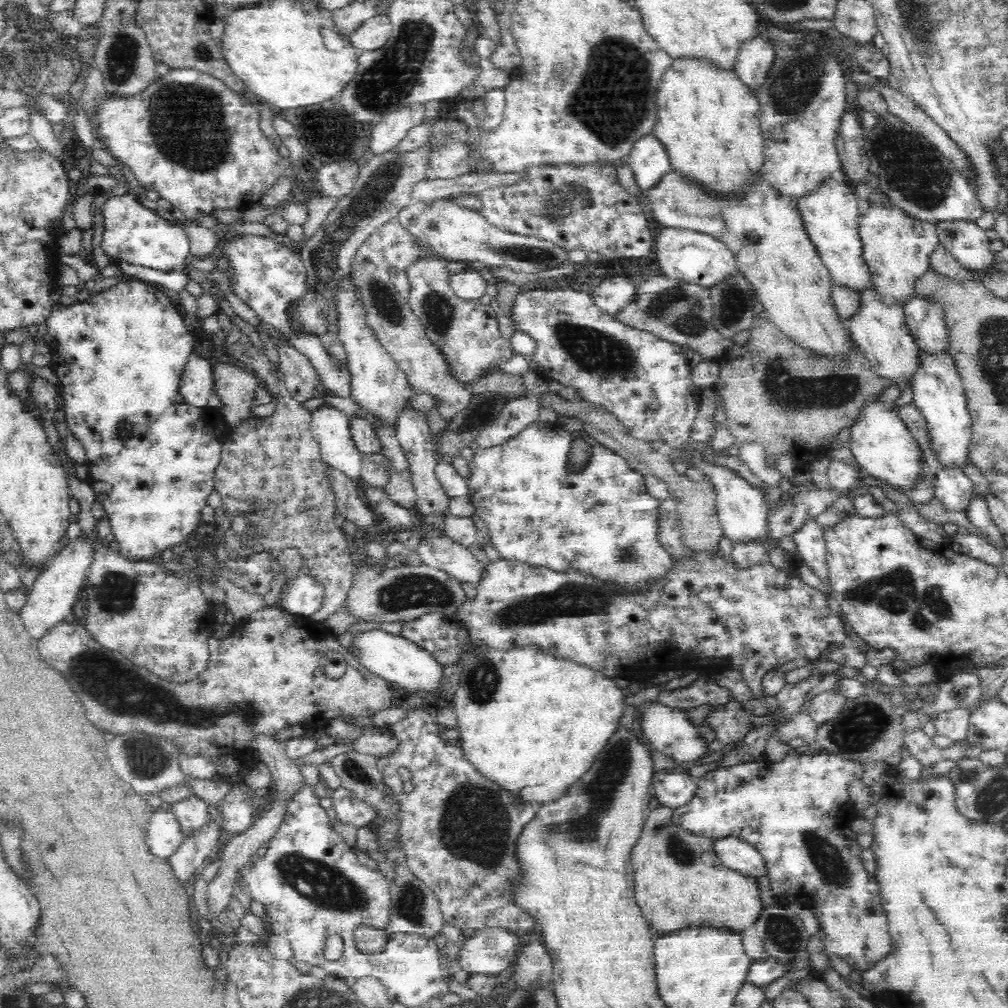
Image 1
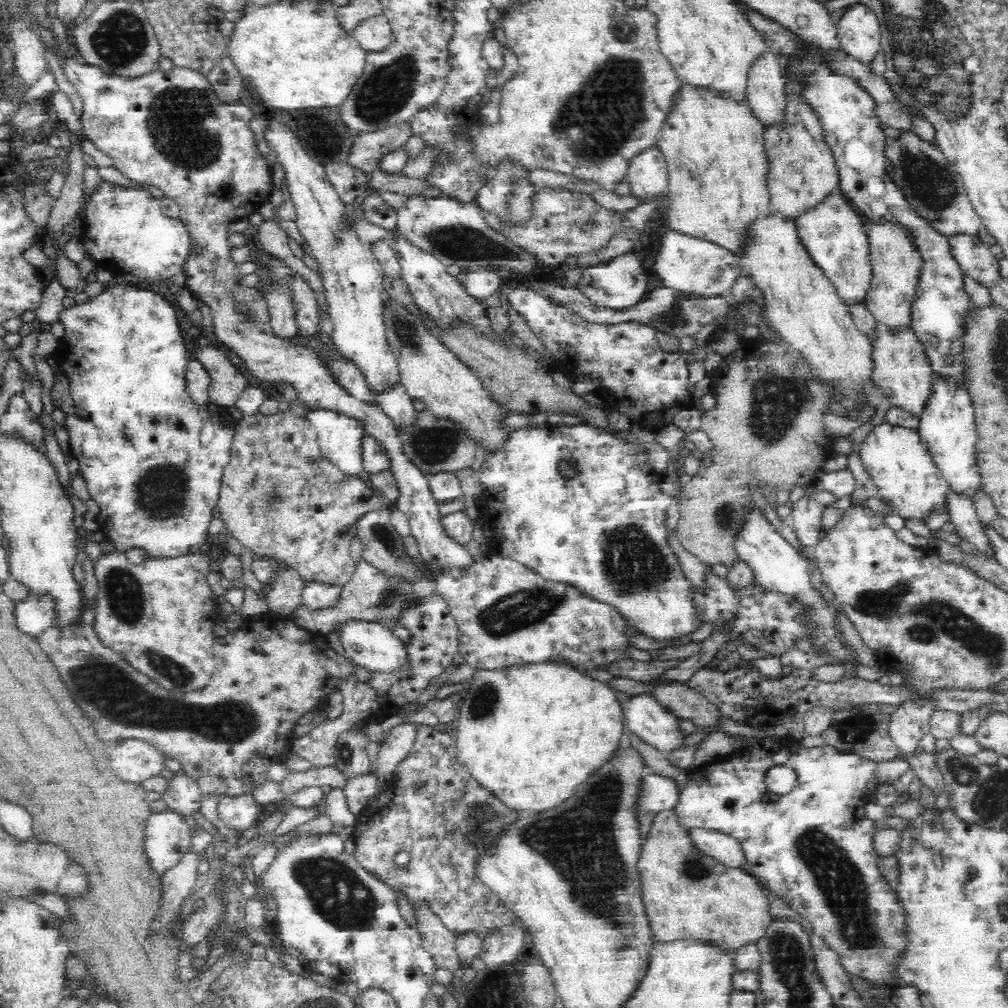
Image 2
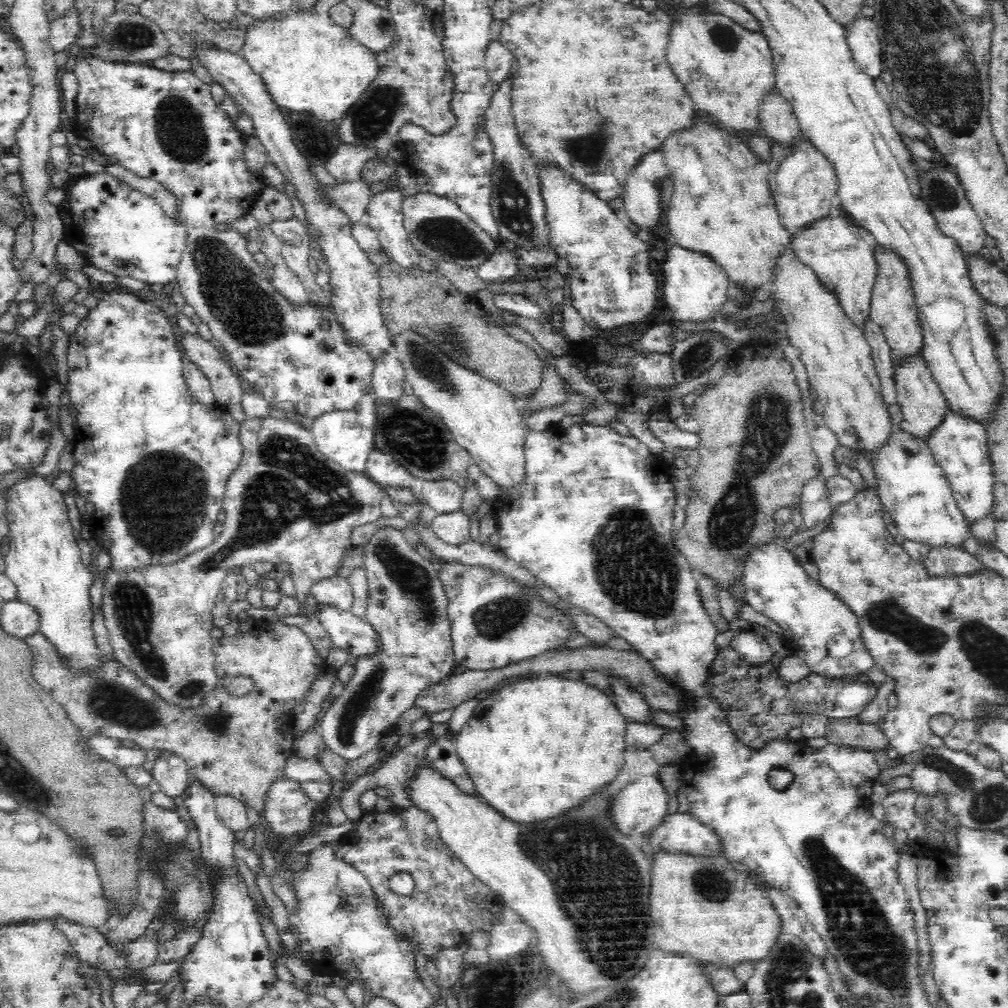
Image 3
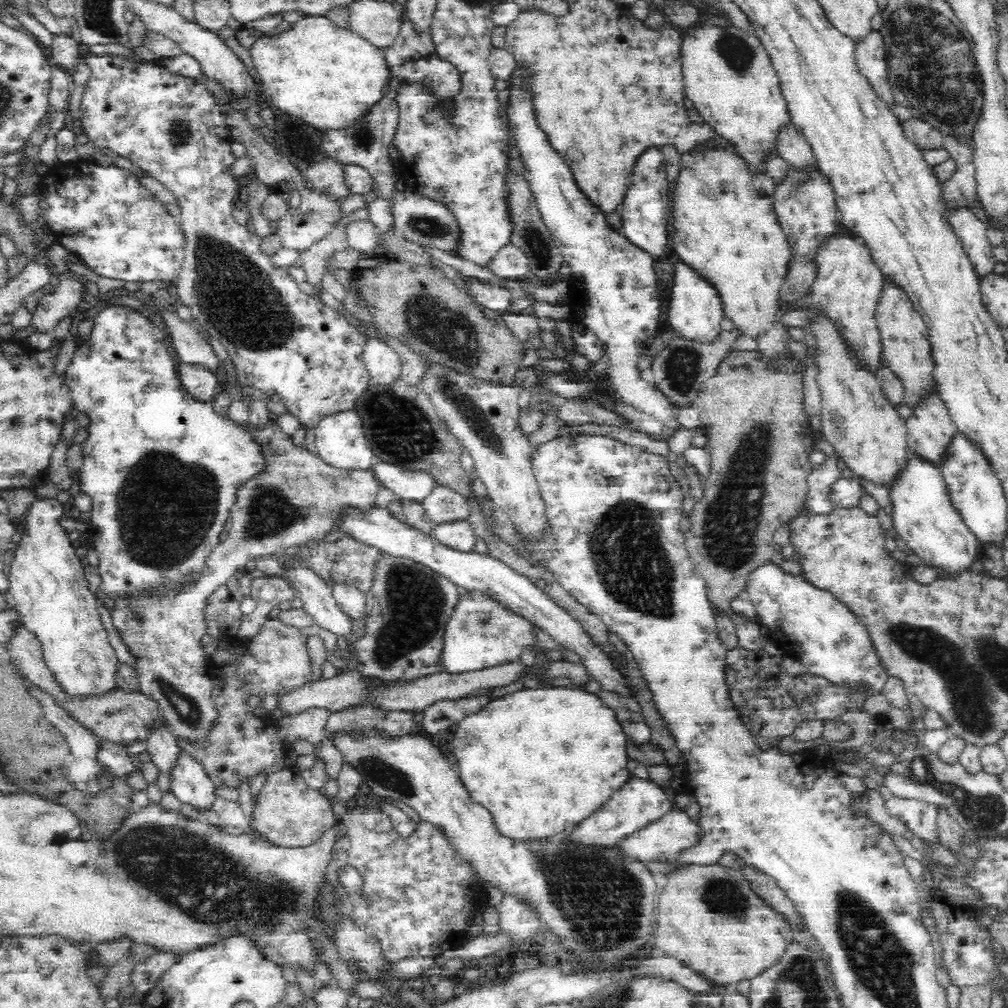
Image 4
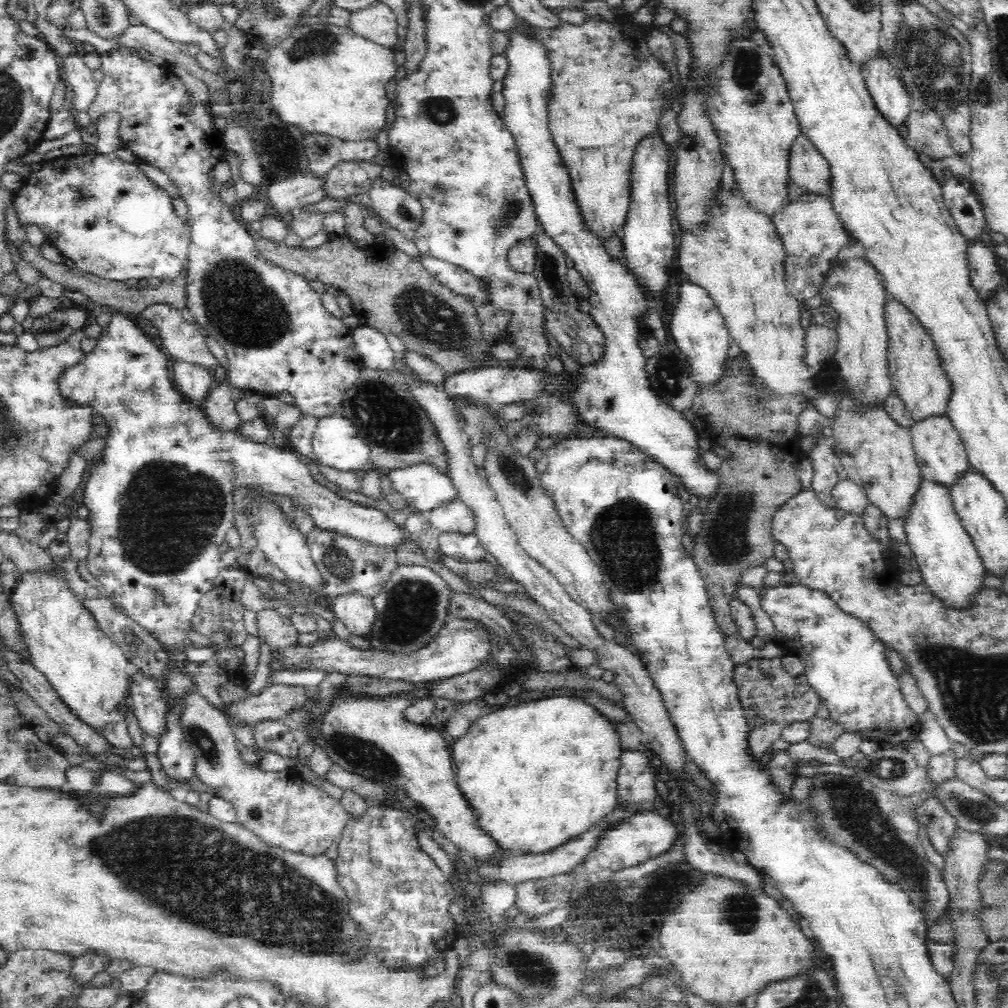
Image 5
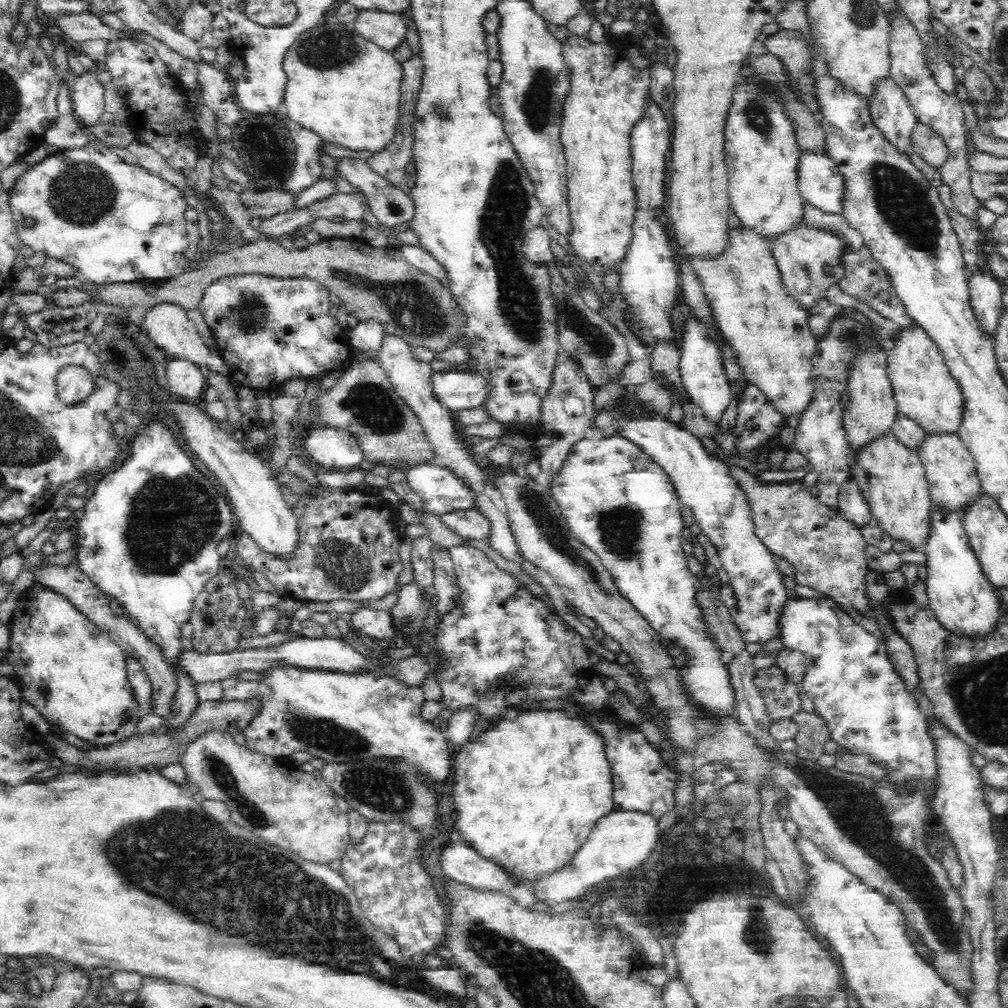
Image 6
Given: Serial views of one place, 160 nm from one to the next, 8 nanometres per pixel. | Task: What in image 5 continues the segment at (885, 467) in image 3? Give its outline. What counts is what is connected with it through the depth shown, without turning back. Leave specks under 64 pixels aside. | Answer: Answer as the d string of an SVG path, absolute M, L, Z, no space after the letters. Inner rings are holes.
M921 477L904 519L904 532L910 550L921 570L923 583L950 606L963 607L980 586L986 574L978 549L962 527L949 488Z

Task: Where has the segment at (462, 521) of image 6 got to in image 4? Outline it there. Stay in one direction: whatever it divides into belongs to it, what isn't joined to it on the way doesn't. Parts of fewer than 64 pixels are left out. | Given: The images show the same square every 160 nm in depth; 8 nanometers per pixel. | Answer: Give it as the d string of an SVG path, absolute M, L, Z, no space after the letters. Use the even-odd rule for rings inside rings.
M434 485L421 502L434 524L467 520L470 513L465 497L444 485Z

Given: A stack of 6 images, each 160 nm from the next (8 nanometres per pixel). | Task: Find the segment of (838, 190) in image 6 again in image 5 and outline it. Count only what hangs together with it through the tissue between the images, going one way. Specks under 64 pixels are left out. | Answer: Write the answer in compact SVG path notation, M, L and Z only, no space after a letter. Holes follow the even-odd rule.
M800 133L788 153L789 178L808 194L829 196L829 166L813 142Z

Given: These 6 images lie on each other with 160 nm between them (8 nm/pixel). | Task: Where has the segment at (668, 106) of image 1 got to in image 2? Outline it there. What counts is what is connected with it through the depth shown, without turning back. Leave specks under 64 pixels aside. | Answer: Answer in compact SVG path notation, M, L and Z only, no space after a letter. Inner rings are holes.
M681 82L680 88L674 93L671 109L661 126L656 144L667 162L668 194L673 201L667 218L660 220L680 233L720 243L736 254L741 249L747 224L756 217L770 214L772 210L767 190L769 162L765 153L764 129L764 123L746 102L718 93L712 87Z

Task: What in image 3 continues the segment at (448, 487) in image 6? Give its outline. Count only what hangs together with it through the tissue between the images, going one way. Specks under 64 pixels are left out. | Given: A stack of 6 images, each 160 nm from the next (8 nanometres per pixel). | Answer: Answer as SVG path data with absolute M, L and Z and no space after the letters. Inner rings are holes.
M376 446L371 450L371 454L368 454L364 474L382 488L386 485L398 485L415 490L419 488L421 482L401 465L398 465L390 454L386 454Z

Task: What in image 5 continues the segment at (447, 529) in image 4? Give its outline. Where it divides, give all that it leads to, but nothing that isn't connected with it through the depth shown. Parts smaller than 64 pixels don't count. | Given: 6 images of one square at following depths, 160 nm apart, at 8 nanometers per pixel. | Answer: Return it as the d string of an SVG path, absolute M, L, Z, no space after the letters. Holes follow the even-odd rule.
M475 532L439 533L439 550L462 561L486 561L485 550Z

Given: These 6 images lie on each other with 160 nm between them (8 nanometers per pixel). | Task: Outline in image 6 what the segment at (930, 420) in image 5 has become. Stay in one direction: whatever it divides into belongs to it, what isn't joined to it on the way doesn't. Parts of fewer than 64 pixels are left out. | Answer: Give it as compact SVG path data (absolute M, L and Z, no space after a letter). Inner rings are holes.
M943 431L925 434L916 452L925 469L931 502L959 512L980 492L981 484L977 477L975 461L957 434Z

